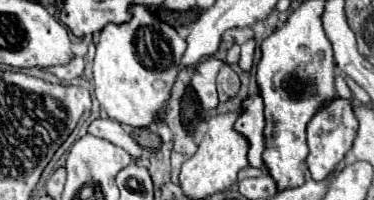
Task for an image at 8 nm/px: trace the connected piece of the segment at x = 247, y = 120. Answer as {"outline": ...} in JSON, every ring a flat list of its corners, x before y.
{"outline":[[251,95,243,101,243,113,241,119,237,119,235,127,237,131,241,131,247,139,249,139,249,163,251,167,257,169,265,169,265,165,261,163,261,151,265,149,263,143,263,111,261,111,261,97,259,95]]}

